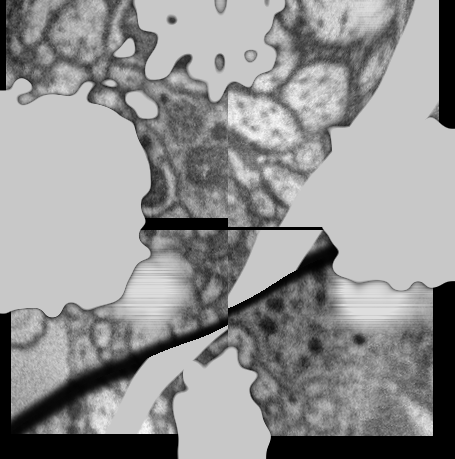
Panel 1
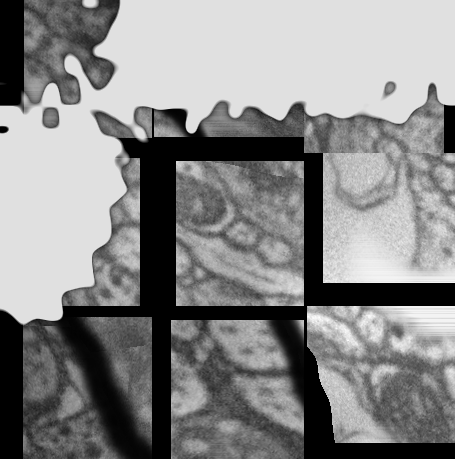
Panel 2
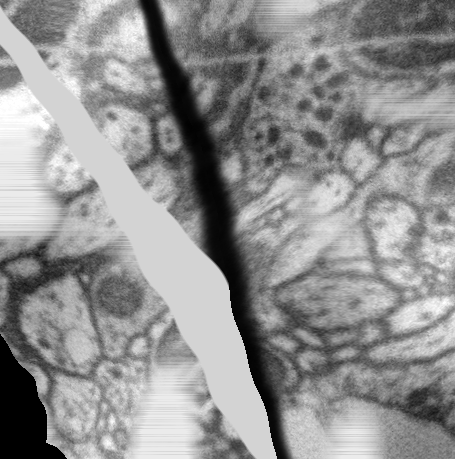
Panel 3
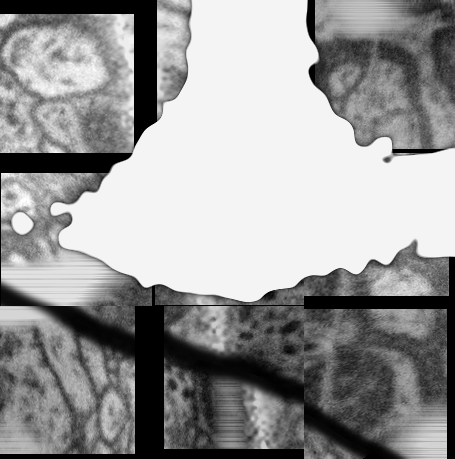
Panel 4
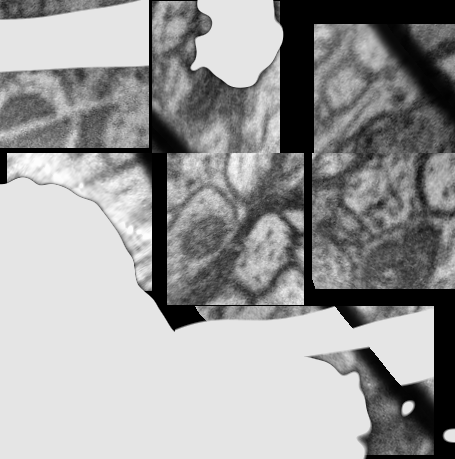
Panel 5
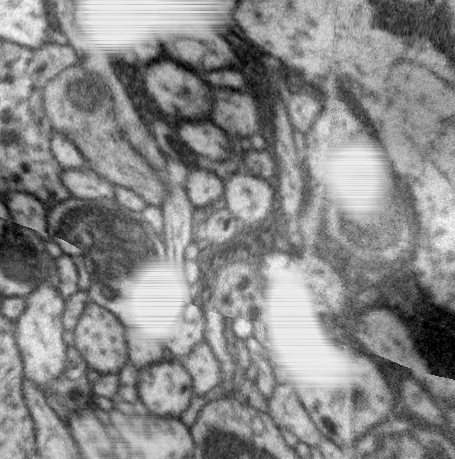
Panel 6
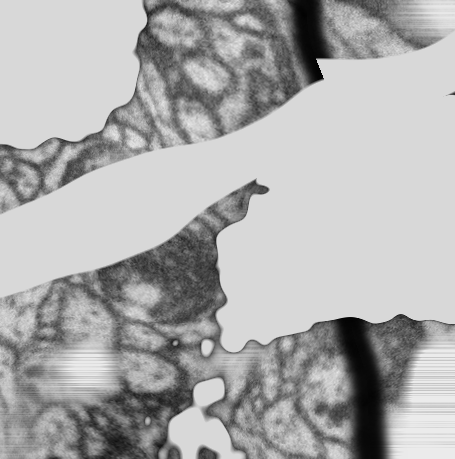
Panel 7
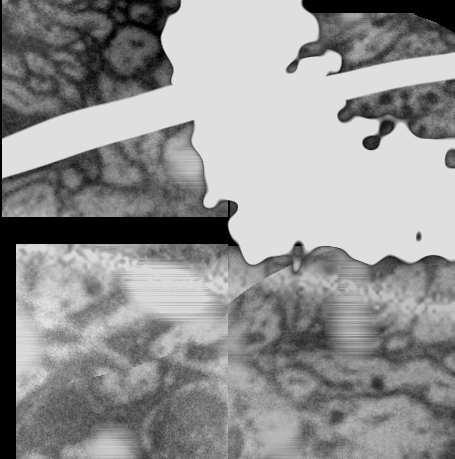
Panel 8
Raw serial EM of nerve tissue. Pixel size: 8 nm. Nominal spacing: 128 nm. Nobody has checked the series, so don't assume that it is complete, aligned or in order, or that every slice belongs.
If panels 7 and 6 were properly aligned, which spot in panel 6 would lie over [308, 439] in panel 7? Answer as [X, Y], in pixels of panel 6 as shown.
[301, 424]

